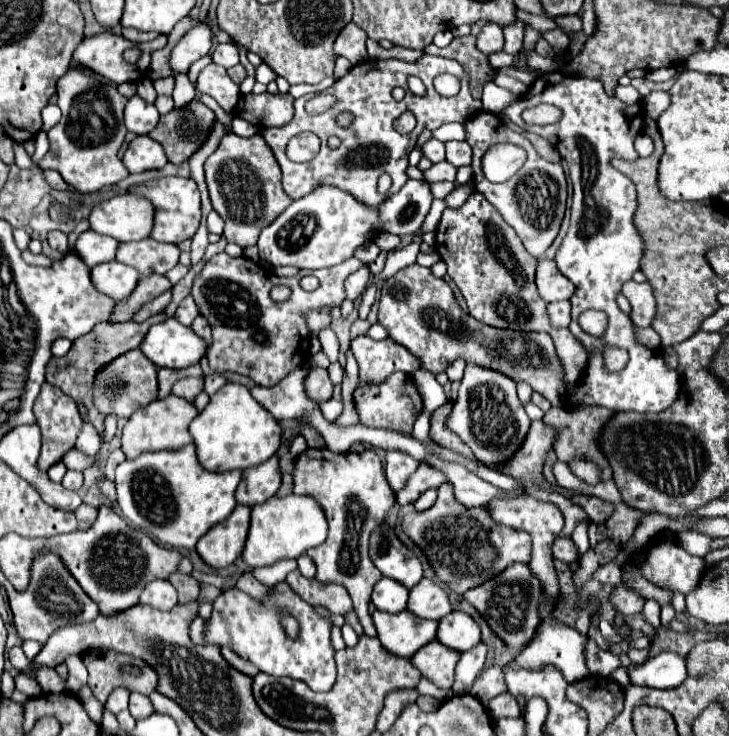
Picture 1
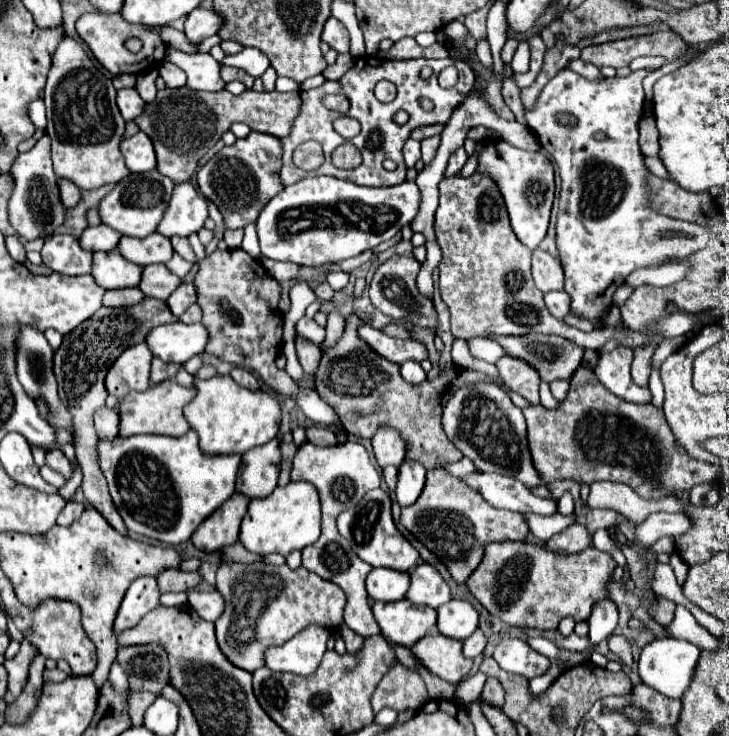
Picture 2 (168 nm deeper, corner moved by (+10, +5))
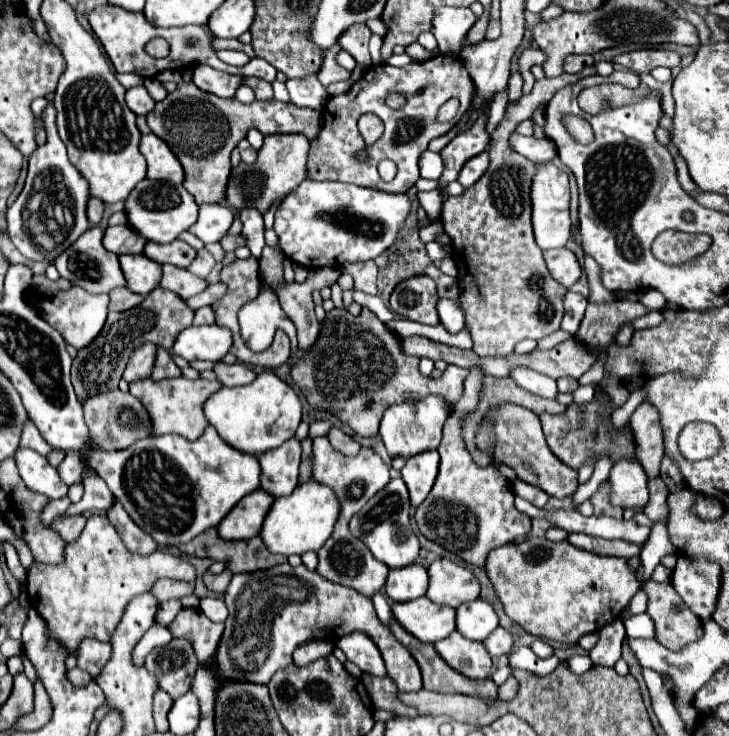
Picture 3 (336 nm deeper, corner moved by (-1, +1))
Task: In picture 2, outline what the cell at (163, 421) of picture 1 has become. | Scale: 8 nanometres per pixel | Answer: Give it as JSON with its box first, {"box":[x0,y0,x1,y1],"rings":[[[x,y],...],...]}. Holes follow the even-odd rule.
{"box":[118,381,196,437],"rings":[[[164,381],[158,385],[148,387],[146,391],[138,393],[132,391],[124,397],[120,403],[120,433],[118,437],[130,437],[130,435],[168,435],[168,437],[180,437],[190,431],[188,421],[182,415],[184,405],[188,405],[196,397],[196,389],[186,389],[178,385],[176,381]]]}

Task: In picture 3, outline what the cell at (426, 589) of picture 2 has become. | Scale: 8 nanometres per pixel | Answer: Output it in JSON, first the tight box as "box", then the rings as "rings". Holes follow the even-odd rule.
{"box":[427,559,481,607],"rings":[[[437,559],[429,565],[429,589],[427,597],[433,603],[459,607],[467,601],[475,601],[481,593],[481,583],[475,575],[449,559]]]}

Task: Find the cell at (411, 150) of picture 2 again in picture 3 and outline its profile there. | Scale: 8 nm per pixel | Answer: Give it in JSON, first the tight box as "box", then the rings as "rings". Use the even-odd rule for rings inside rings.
{"box":[419,151,443,179],"rings":[[[425,151],[419,159],[419,167],[421,167],[421,177],[425,179],[439,179],[443,173],[443,159],[439,153],[433,151]]]}

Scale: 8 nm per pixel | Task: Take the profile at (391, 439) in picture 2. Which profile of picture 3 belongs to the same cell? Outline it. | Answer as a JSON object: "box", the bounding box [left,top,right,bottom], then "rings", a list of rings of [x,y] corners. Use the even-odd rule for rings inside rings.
{"box":[379,395,451,457],"rings":[[[429,395],[415,403],[391,405],[385,411],[385,415],[381,419],[381,429],[379,429],[389,455],[391,457],[397,457],[397,455],[411,457],[411,455],[423,453],[423,451],[437,449],[441,443],[441,429],[443,429],[445,419],[449,417],[449,413],[451,413],[449,403],[439,395]]]}

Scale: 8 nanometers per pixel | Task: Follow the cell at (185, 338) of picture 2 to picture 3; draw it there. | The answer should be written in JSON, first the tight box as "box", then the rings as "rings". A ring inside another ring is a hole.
{"box":[173,325,233,361],"rings":[[[203,325],[181,331],[173,345],[173,353],[181,355],[187,361],[221,361],[229,353],[231,345],[233,337],[229,329],[223,329],[219,325]]]}

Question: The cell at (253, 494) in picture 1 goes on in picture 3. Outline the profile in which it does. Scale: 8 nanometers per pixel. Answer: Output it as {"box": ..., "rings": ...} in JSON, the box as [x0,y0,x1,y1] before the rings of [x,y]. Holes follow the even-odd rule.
{"box":[259,439,301,497],"rings":[[[297,439],[285,441],[281,447],[271,449],[259,455],[261,461],[261,489],[271,493],[273,497],[291,495],[299,485],[299,461],[301,461],[301,445]]]}

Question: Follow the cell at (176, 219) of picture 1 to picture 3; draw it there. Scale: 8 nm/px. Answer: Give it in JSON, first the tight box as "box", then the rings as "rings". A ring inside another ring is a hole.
{"box":[189,205,233,243],"rings":[[[201,205],[199,207],[199,221],[189,229],[195,233],[203,243],[217,243],[221,241],[233,223],[233,213],[227,205]]]}

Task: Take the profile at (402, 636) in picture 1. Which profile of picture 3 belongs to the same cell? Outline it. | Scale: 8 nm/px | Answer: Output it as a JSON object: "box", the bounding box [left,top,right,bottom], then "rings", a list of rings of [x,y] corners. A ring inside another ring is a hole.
{"box":[393,597,455,643],"rings":[[[427,597],[395,603],[393,617],[419,641],[435,643],[455,631],[455,609],[437,605]]]}

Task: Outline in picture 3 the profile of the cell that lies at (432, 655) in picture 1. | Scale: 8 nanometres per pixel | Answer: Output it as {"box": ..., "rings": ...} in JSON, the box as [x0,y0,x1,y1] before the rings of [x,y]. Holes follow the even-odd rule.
{"box":[435,631,491,679],"rings":[[[453,631],[449,637],[437,641],[435,649],[447,661],[447,665],[457,669],[465,677],[487,679],[491,675],[491,657],[485,645],[465,639],[459,631]]]}

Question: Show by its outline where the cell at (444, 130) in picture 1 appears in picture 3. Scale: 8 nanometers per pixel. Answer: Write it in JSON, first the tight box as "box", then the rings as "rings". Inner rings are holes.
{"box":[509,133,557,163],"rings":[[[513,133],[509,143],[511,143],[511,147],[513,147],[517,153],[529,157],[529,159],[535,161],[535,163],[549,161],[549,159],[553,159],[553,157],[557,155],[555,143],[553,143],[551,139],[547,139],[547,137],[535,139],[535,137],[523,137],[523,135],[519,135],[519,133]]]}

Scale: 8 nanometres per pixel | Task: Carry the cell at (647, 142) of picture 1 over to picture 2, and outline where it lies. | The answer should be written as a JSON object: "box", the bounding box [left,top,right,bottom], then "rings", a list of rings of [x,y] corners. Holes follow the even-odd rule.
{"box":[644,155,668,179],"rings":[[[644,155],[644,161],[646,161],[646,167],[648,167],[654,175],[658,175],[658,177],[662,177],[662,179],[668,179],[666,169],[664,169],[664,165],[662,165],[662,161],[660,161],[660,159],[650,157],[650,155]]]}

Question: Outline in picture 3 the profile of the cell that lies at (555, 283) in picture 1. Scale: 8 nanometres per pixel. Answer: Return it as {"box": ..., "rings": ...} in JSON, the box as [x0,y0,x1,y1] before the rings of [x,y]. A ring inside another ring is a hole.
{"box":[545,247,581,287],"rings":[[[567,247],[545,251],[545,263],[547,263],[551,275],[565,287],[571,287],[581,277],[581,265],[579,265],[575,253]]]}

